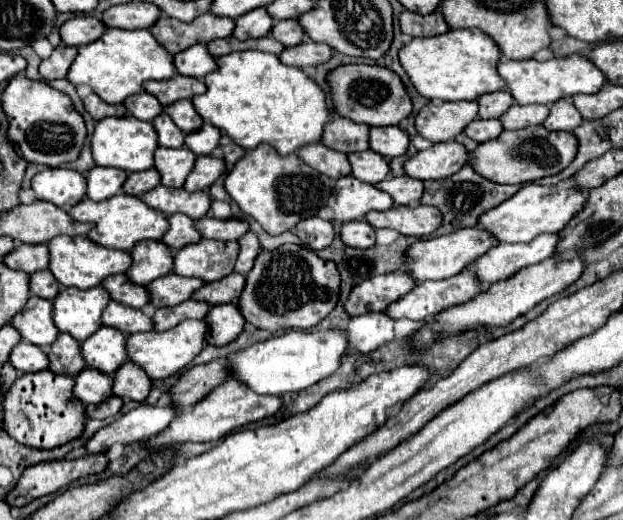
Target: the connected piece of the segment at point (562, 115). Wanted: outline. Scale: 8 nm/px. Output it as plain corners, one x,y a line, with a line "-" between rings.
561,98
555,104
551,104
551,112
549,118
545,120
543,128
547,130
565,130
571,132
575,130
579,124
583,122
581,114
577,112
577,108
573,106
573,102
569,98

